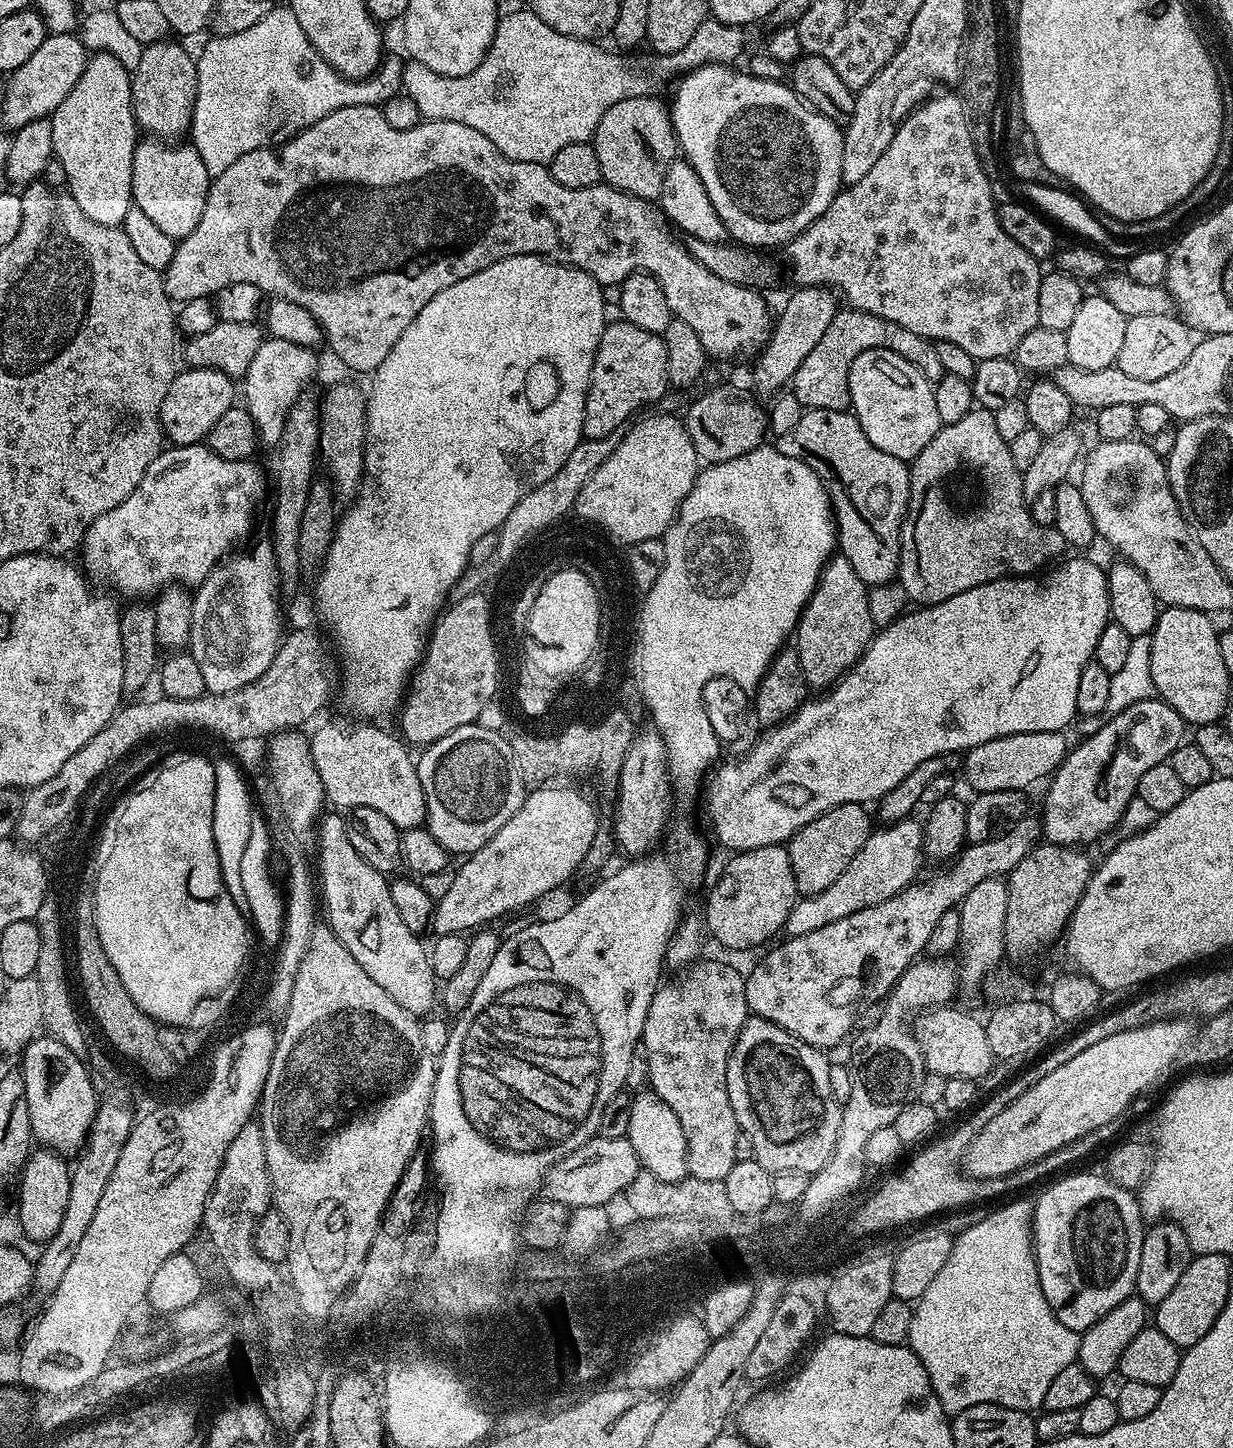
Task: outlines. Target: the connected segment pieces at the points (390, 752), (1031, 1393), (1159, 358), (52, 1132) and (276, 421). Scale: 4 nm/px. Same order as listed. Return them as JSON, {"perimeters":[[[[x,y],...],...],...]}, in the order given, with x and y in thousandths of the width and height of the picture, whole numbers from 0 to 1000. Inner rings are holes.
{"perimeters":[[[[269,500],[252,506],[255,529],[258,532],[258,537],[261,537],[265,555],[279,558],[276,559],[300,557],[300,559],[307,559],[309,562],[313,562],[313,565],[316,565],[316,568],[320,568],[320,570],[325,573],[341,571],[346,567],[347,557],[342,540],[337,534],[337,525],[331,520],[332,515],[324,508],[321,508],[317,508],[308,503],[289,503],[286,506],[278,506]]],[[[836,828],[824,829],[787,846],[773,856],[767,874],[742,898],[736,930],[751,943],[761,968],[770,977],[791,970],[812,970],[819,974],[839,976],[846,973],[848,960],[858,948],[873,941],[877,921],[861,916],[845,894],[837,852],[838,836]]],[[[923,217],[916,218],[913,222],[913,231],[910,240],[907,242],[907,247],[903,253],[916,260],[929,264],[936,264],[938,261],[955,256],[955,253],[959,253],[959,250],[965,247],[970,237],[968,227],[964,227],[956,218]]],[[[33,714],[24,719],[18,727],[18,740],[21,747],[21,764],[24,769],[26,784],[30,791],[46,797],[64,796],[75,780],[75,773],[79,765],[79,751],[71,743],[71,735],[62,727],[58,727],[44,716]]],[[[220,233],[209,239],[209,244],[206,244],[206,250],[203,250],[196,261],[196,279],[206,289],[212,302],[226,305],[234,282],[244,274],[243,269],[256,254],[256,244],[252,240]]]]}

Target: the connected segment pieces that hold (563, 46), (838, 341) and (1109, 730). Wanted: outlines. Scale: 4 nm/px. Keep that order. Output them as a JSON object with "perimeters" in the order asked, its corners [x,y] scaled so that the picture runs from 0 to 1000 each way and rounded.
{"perimeters":[[[[431,7],[425,8],[412,8],[402,15],[402,23],[397,29],[396,36],[391,43],[381,51],[374,52],[356,52],[349,48],[349,46],[342,46],[342,43],[332,41],[328,45],[327,66],[331,66],[339,73],[344,83],[361,83],[362,84],[375,84],[388,93],[394,93],[410,109],[420,112],[433,112],[444,114],[444,111],[456,104],[456,101],[462,101],[466,98],[473,99],[479,97],[483,91],[485,84],[488,84],[488,79],[498,73],[498,70],[504,70],[508,68],[518,66],[535,66],[538,61],[546,55],[551,56],[567,47],[574,44],[598,44],[597,41],[603,36],[604,20],[599,17],[590,17],[577,12],[571,14],[566,21],[553,35],[547,37],[534,39],[516,39],[519,37],[500,37],[486,33],[486,30],[480,28],[470,28],[467,25],[460,25],[440,15]]],[[[679,215],[673,225],[670,225],[670,231],[667,231],[667,234],[660,238],[660,242],[657,242],[657,244],[654,244],[650,253],[647,253],[647,256],[642,260],[641,271],[646,273],[652,283],[685,283],[690,280],[691,276],[688,269],[689,253],[693,253],[693,247],[696,247],[699,242],[721,240],[735,247],[735,250],[741,252],[752,262],[758,264],[765,261],[766,256],[757,235],[748,233],[735,228],[735,225],[728,225],[715,218],[705,215],[687,215]]],[[[935,482],[920,485],[920,488],[910,490],[910,493],[902,494],[900,499],[894,501],[894,504],[878,509],[875,512],[877,514],[865,520],[852,537],[853,542],[850,544],[850,550],[847,552],[847,561],[845,560],[846,579],[852,583],[882,584],[879,583],[887,582],[891,577],[895,577],[898,575],[899,577],[921,550],[926,535],[929,535],[929,532],[933,532],[935,529],[946,526],[953,517],[961,510],[960,503],[962,503],[962,498],[945,483]]]]}

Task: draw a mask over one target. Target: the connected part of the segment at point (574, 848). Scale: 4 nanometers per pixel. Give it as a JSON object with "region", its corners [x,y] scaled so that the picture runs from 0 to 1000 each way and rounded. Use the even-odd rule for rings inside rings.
{"region":[[[438,543],[429,546],[414,568],[394,584],[382,589],[377,593],[380,595],[367,604],[363,614],[352,624],[349,641],[354,646],[389,642],[395,635],[421,631],[421,627],[456,613],[470,597],[472,599],[483,581],[483,561],[472,548],[449,544]]]}

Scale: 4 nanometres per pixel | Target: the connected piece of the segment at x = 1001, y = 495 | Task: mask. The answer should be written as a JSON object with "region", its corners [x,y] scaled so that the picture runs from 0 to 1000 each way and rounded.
{"region":[[[789,281],[783,289],[777,289],[777,291],[763,294],[761,300],[754,302],[754,308],[751,308],[751,311],[748,311],[748,314],[739,318],[736,329],[738,341],[736,354],[733,356],[733,363],[730,365],[728,403],[735,407],[740,418],[752,419],[767,416],[767,413],[790,407],[790,405],[815,400],[818,397],[816,390],[801,392],[801,389],[805,387],[805,373],[801,369],[808,372],[809,378],[818,378],[821,384],[834,384],[837,381],[837,390],[843,393],[852,390],[857,386],[856,384],[860,381],[864,381],[861,369],[858,369],[855,363],[846,365],[839,360],[830,345],[829,325],[822,322],[818,305],[813,302],[813,300],[809,300],[809,294],[806,294],[806,285],[802,285],[800,282]]]}

